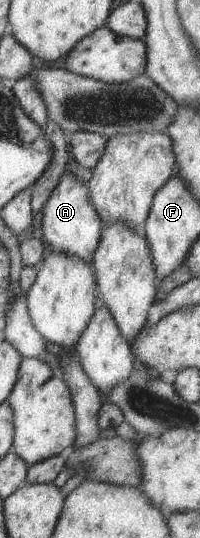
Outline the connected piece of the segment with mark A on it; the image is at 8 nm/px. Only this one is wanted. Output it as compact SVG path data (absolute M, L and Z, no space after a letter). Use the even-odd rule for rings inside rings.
M73 163L67 167L68 170L59 177L55 189L51 191L49 199L45 201L42 208L41 221L41 240L51 251L59 251L65 253L67 257L77 257L85 263L92 263L97 243L99 243L99 235L102 231L102 223L97 217L97 213L93 211L93 205L89 203L89 193L84 183L81 183L75 175L73 175Z

